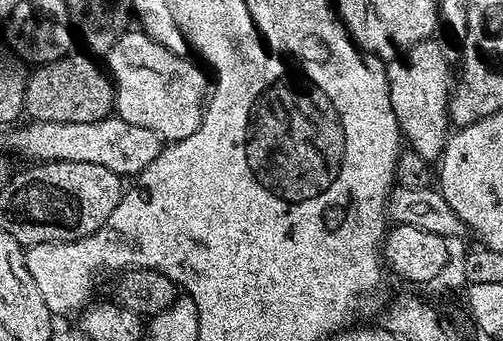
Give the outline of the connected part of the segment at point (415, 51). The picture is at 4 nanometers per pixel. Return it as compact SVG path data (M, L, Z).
M431 38L420 41L409 49L401 61L387 63L390 83L391 107L399 122L401 135L409 149L426 162L443 155L450 137L451 119L448 105L451 102L452 79L445 50Z

